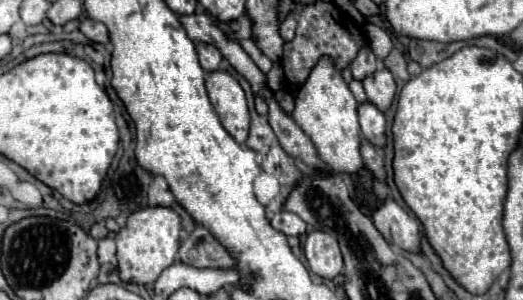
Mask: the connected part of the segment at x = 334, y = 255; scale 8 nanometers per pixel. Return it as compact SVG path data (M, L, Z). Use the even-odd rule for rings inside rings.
M311 231L305 239L303 245L309 269L323 277L323 279L333 279L341 273L343 269L343 257L341 257L341 249L335 237L331 237L329 233L323 231Z

